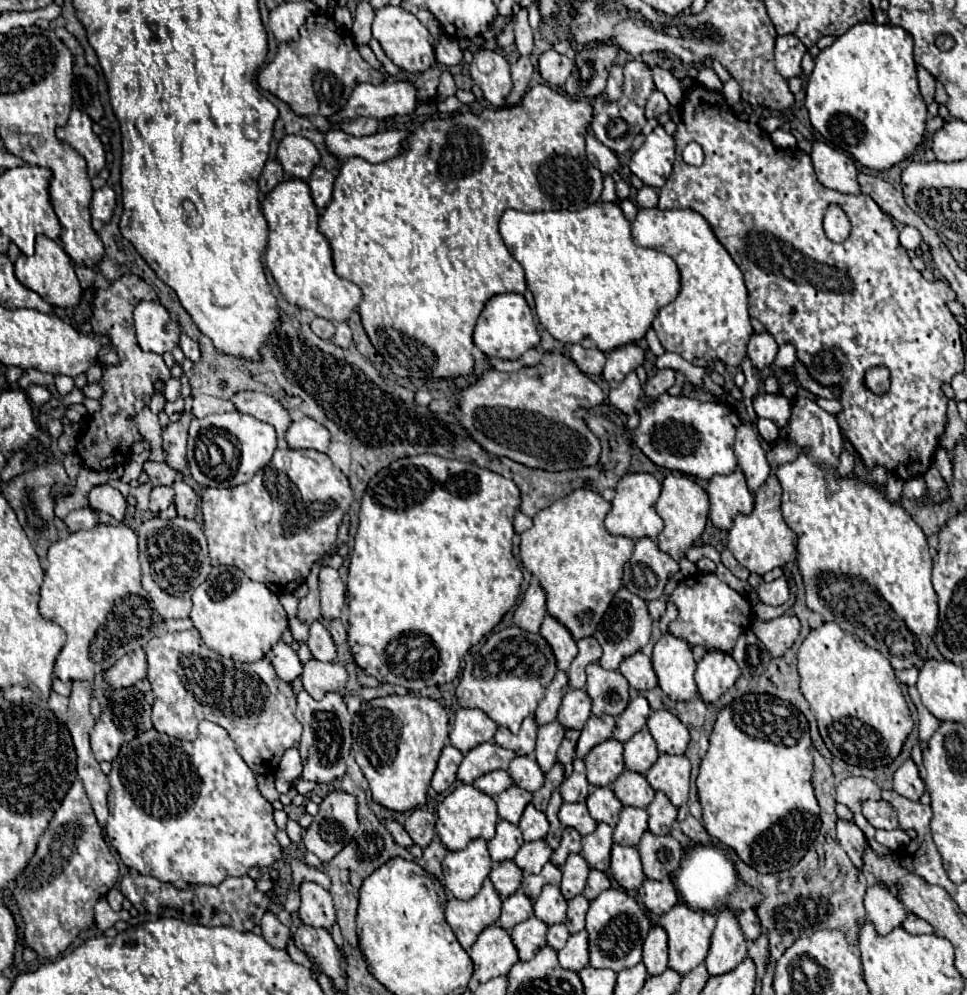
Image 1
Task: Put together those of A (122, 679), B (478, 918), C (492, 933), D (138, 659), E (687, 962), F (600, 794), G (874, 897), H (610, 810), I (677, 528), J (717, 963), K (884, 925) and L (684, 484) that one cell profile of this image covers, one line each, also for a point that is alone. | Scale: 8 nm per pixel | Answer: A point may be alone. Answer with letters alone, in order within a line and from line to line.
A D
B
C
E
F H
G K
I L
J

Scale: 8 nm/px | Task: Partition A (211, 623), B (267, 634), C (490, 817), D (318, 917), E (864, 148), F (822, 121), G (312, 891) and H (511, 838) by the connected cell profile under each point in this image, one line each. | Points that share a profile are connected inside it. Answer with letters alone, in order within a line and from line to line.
A B
C
D G
E F
H

